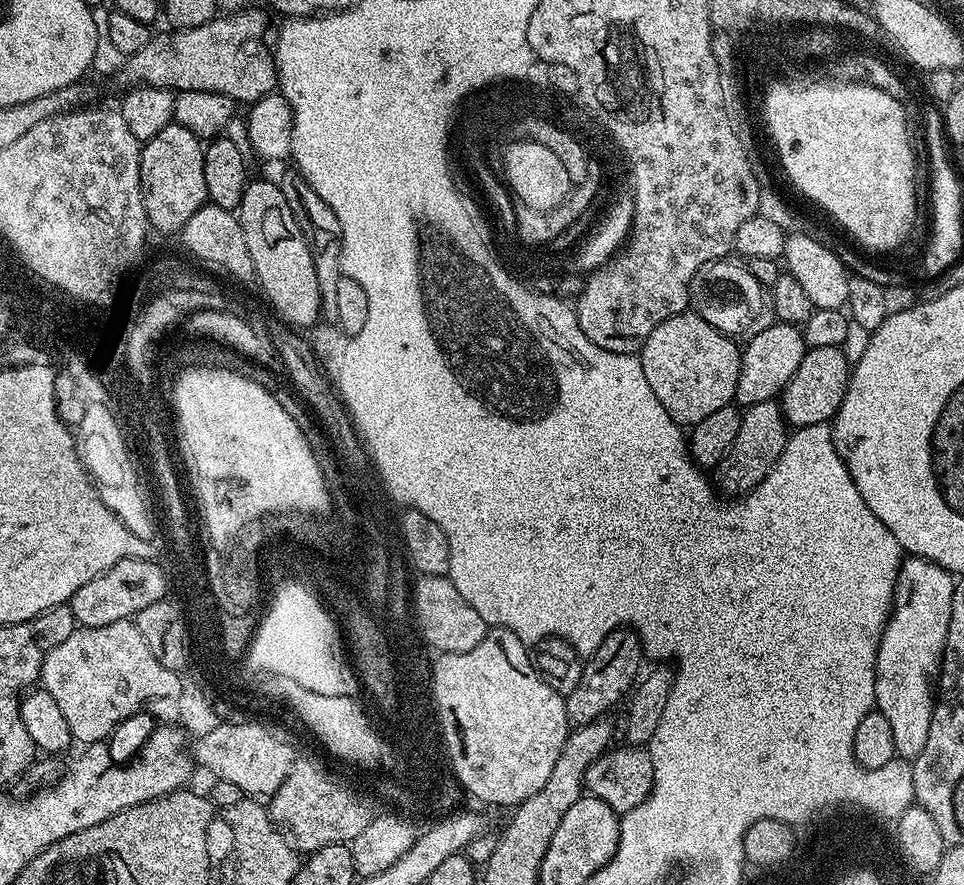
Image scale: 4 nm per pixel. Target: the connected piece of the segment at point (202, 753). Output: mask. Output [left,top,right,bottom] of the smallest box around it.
[190,722,298,798]

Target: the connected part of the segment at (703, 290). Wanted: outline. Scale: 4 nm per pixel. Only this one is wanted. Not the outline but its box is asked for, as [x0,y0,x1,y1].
[688,258,777,342]

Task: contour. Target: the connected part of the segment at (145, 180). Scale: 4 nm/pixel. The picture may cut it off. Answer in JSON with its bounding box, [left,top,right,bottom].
[140,122,209,234]

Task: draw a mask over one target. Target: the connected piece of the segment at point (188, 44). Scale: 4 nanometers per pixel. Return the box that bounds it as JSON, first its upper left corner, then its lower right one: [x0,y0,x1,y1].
[118,10,278,106]

